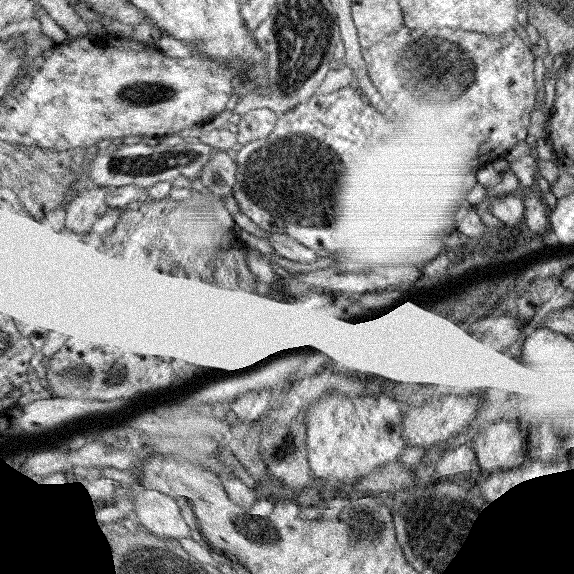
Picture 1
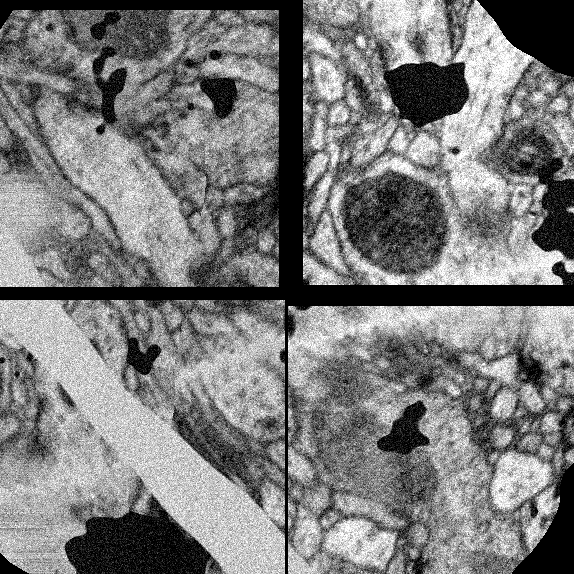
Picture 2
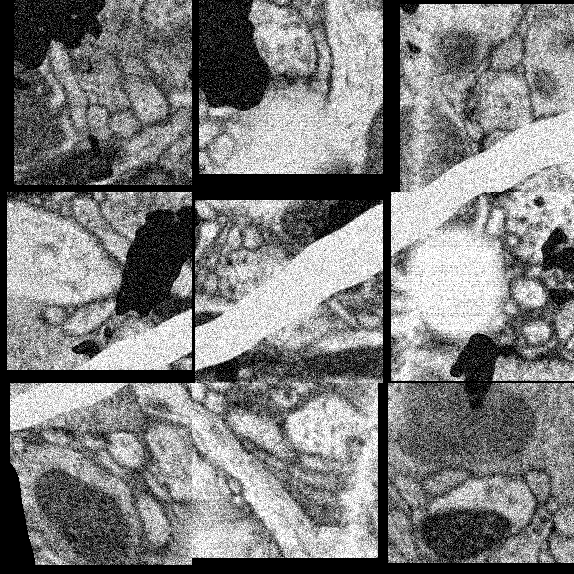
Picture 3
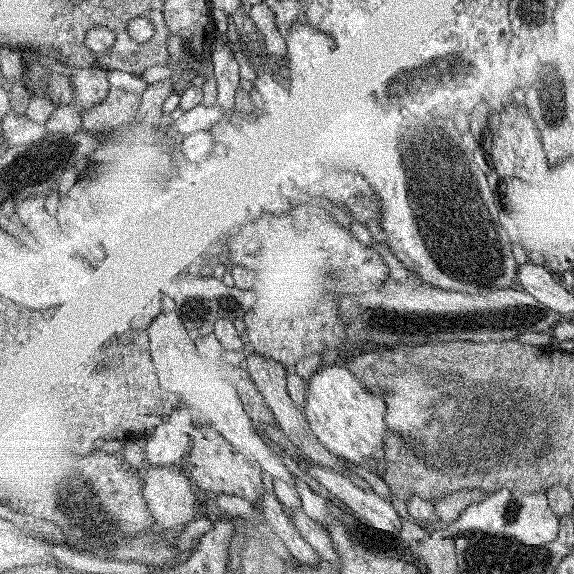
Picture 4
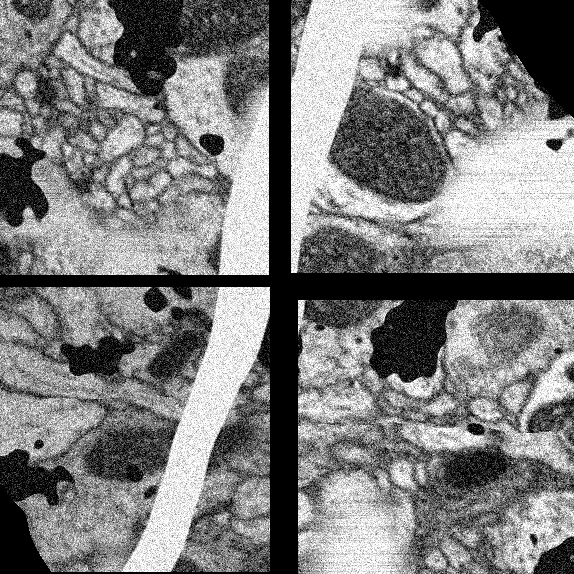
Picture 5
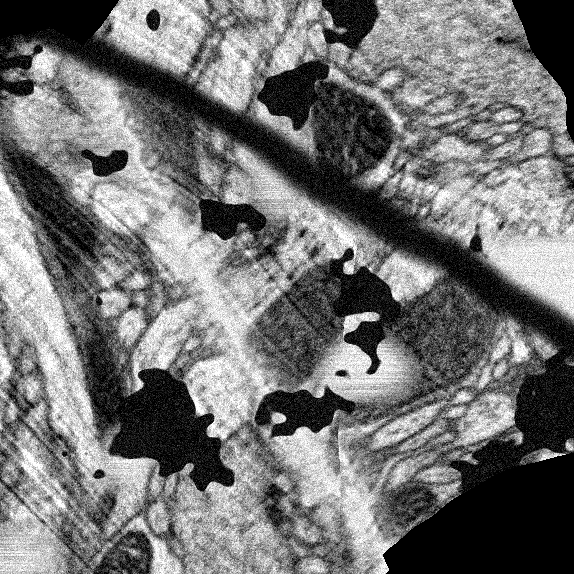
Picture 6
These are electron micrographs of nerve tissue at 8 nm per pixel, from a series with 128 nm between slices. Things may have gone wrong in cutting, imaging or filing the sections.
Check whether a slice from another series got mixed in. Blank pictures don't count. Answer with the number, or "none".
none

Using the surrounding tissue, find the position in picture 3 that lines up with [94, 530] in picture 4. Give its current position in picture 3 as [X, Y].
[86, 524]

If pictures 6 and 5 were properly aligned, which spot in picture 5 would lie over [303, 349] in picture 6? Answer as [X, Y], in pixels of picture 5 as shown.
[353, 248]

